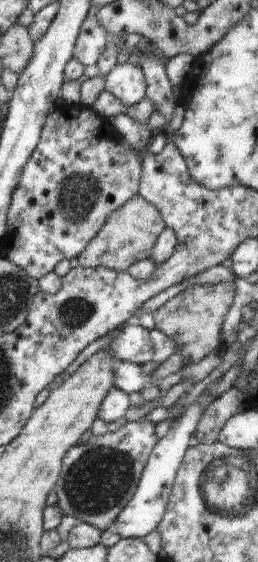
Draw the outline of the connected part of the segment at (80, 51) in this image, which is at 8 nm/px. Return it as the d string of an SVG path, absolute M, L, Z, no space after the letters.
M88 16L82 22L73 49L73 57L83 66L97 63L108 43L106 41L106 33L107 31L102 27L97 16Z

